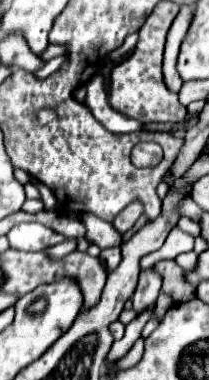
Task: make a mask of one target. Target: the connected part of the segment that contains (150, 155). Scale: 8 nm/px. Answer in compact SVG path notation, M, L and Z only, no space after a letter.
M141 142L133 148L131 152L131 160L135 166L139 168L147 168L147 166L157 166L163 158L163 152L157 144L151 144L151 142Z

